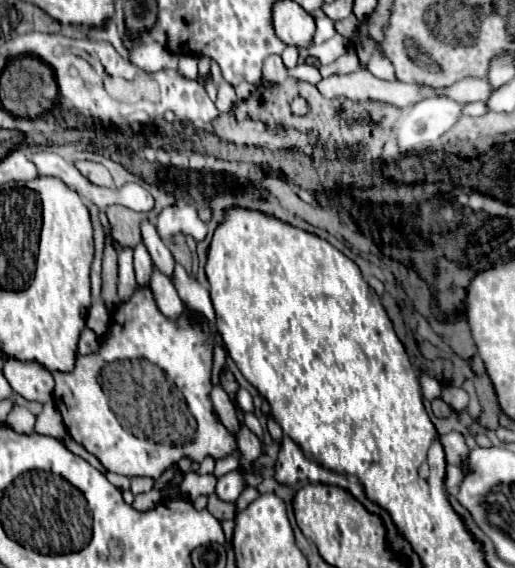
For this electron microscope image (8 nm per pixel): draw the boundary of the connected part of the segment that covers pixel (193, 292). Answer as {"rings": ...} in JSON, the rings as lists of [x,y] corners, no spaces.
{"rings":[[[175,266],[175,272],[173,272],[173,278],[171,282],[175,284],[179,296],[191,304],[195,310],[199,310],[201,314],[210,322],[216,321],[215,311],[211,300],[209,300],[209,292],[207,288],[203,288],[195,278],[191,278],[183,266]]]}

